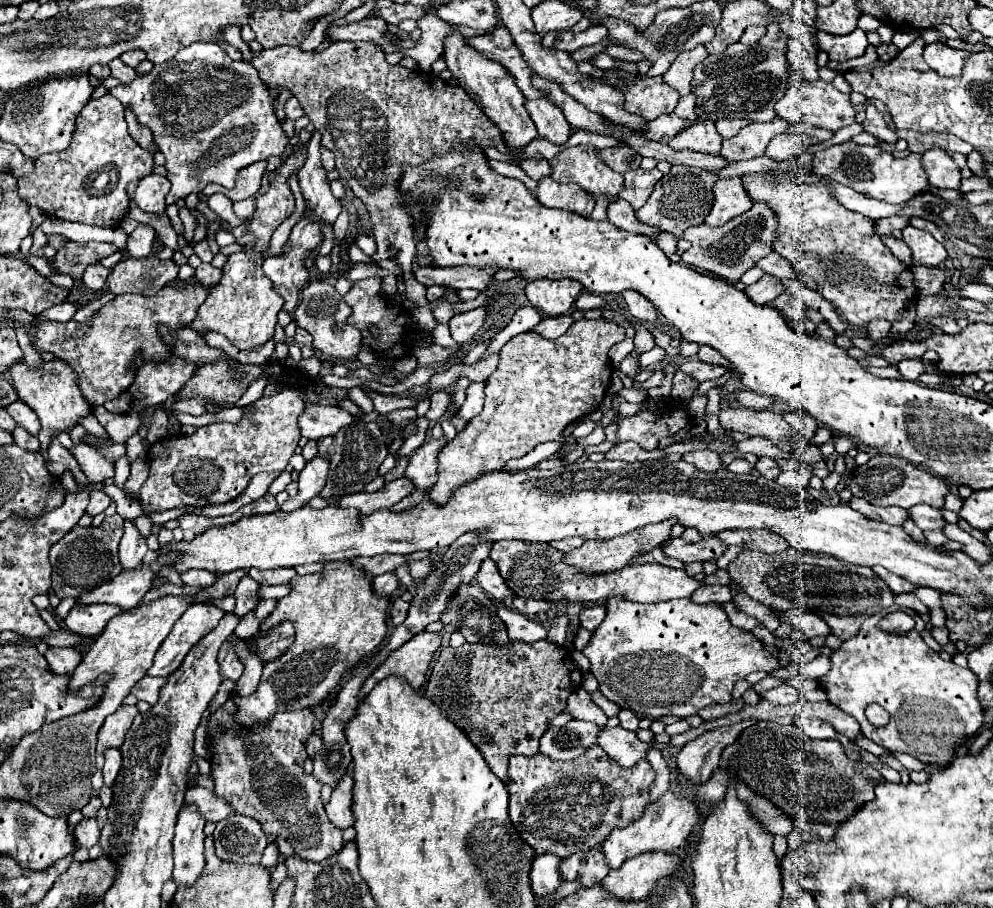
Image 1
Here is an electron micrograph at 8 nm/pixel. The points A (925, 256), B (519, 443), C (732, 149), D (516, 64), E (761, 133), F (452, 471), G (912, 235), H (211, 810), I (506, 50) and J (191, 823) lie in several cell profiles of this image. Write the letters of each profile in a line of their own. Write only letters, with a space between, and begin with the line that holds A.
A G
B F
C E
D I
H
J

